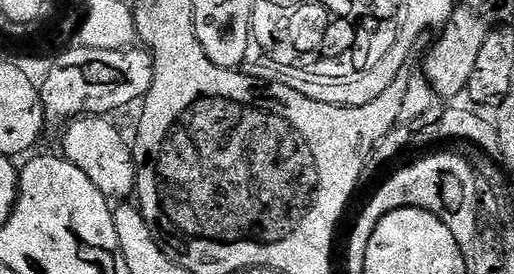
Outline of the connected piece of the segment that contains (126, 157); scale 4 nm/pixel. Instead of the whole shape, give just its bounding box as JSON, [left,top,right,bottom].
[62,115,136,202]

